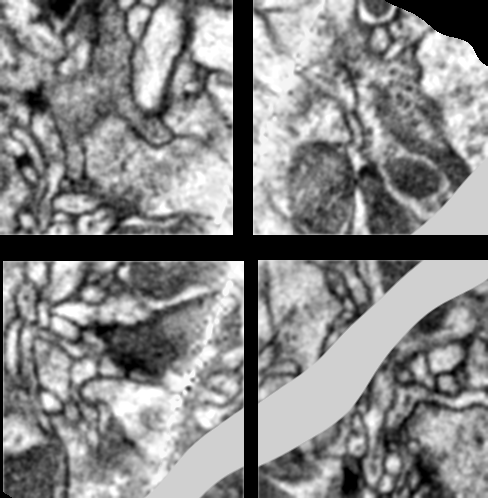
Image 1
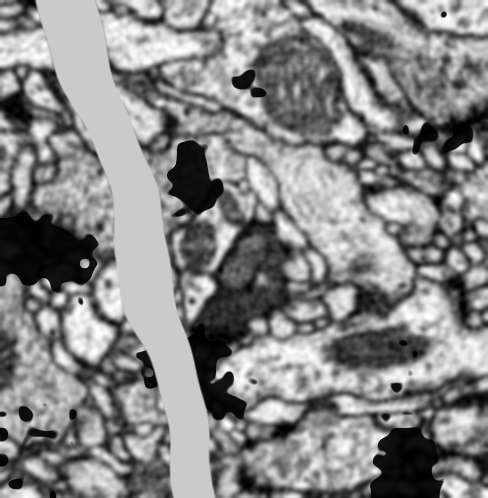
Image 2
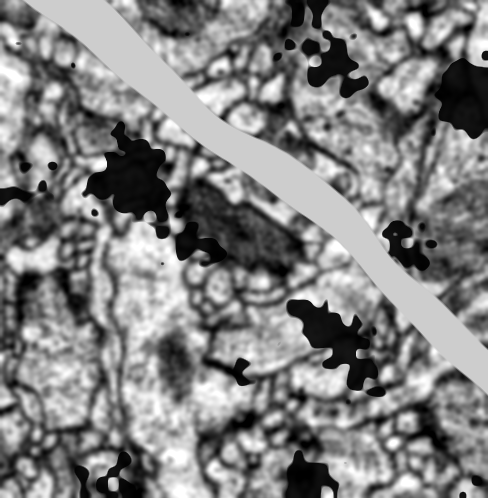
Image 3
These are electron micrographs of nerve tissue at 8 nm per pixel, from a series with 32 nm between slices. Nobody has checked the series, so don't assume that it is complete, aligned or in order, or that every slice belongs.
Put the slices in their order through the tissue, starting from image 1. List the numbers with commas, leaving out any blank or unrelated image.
1, 2, 3

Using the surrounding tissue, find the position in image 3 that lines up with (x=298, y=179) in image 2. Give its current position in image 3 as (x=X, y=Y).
(x=357, y=282)

